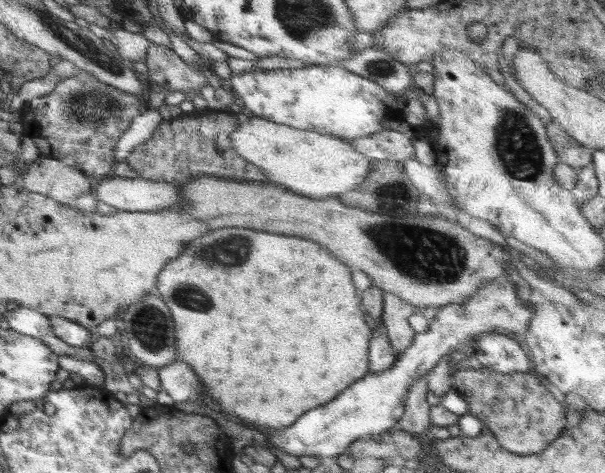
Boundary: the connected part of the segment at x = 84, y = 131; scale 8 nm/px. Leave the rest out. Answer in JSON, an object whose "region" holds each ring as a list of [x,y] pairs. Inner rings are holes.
{"region":[[[76,70],[71,77],[57,81],[50,94],[30,99],[27,107],[23,111],[23,135],[30,137],[39,150],[41,156],[55,158],[58,160],[63,155],[69,155],[75,159],[75,167],[82,170],[85,176],[89,176],[95,182],[101,181],[112,175],[116,159],[113,157],[117,146],[117,141],[121,135],[130,127],[135,117],[138,117],[145,109],[149,107],[148,97],[151,92],[160,90],[161,85],[151,87],[148,91],[148,84],[145,85],[146,91],[143,96],[129,95],[121,89],[115,89],[107,83],[97,81],[93,75],[87,71]]]}

